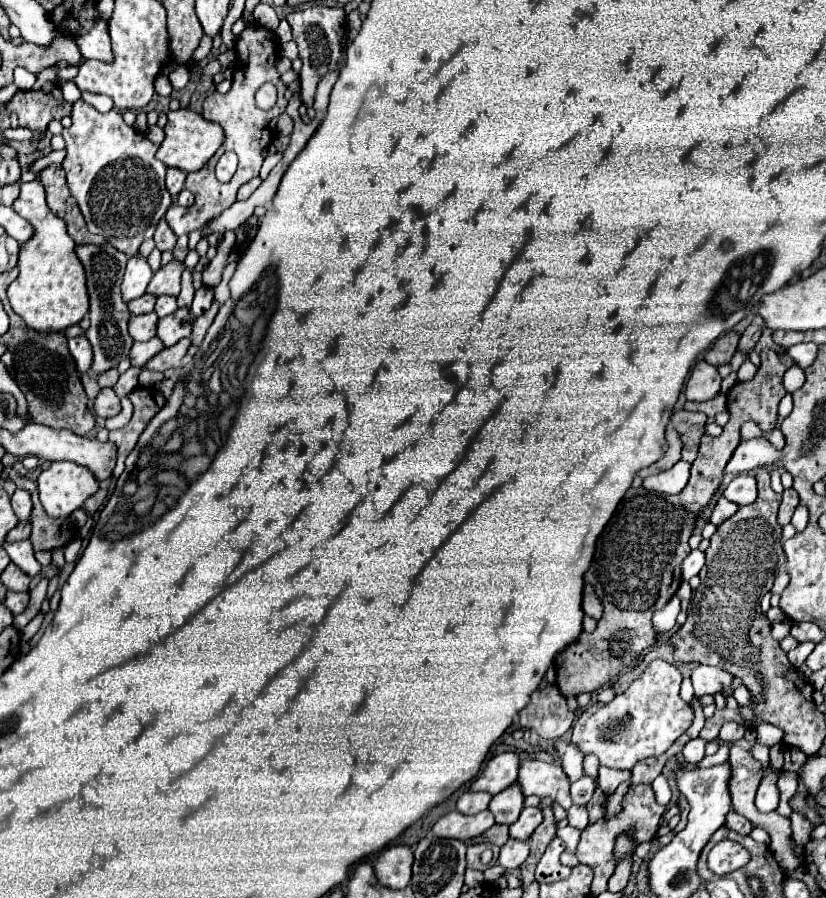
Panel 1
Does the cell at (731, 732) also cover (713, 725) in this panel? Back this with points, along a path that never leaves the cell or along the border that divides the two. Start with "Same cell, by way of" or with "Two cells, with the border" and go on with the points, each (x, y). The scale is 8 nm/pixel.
Two cells, with the border (719, 738), (723, 724), (726, 724), (730, 721), (741, 723)

